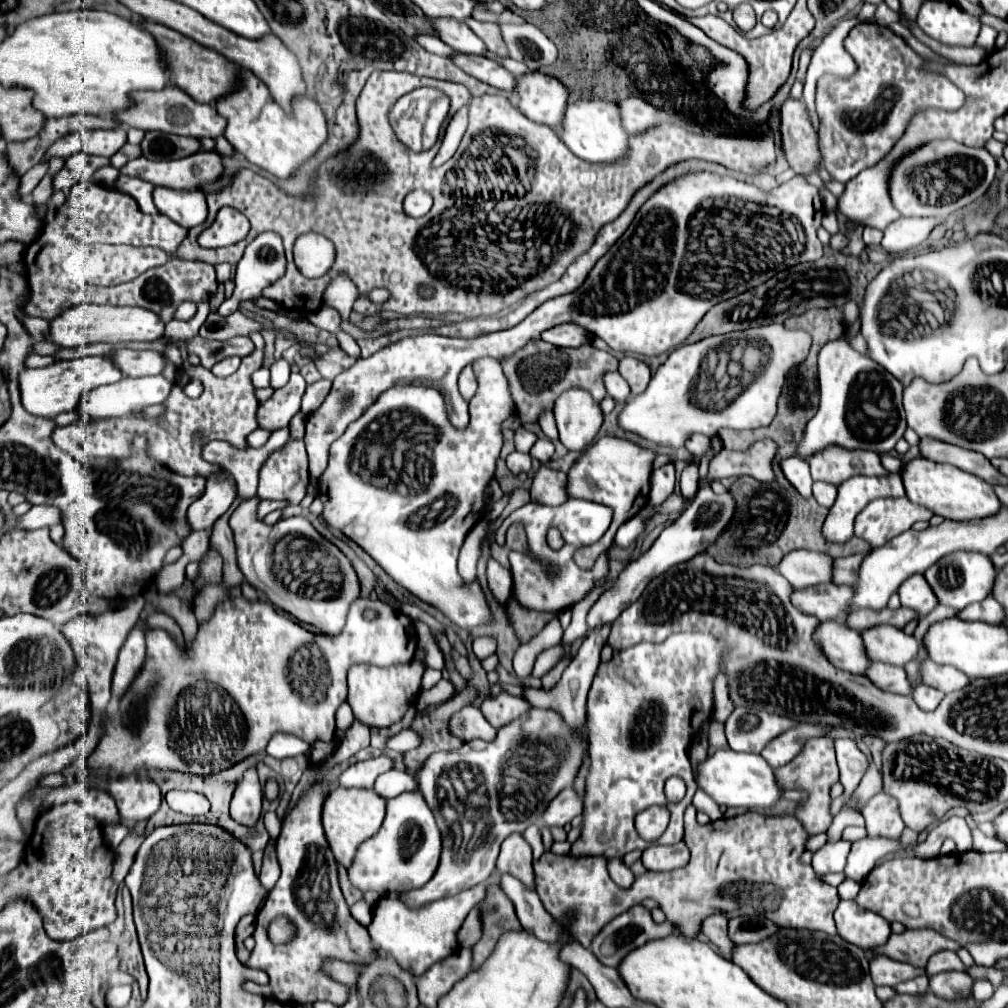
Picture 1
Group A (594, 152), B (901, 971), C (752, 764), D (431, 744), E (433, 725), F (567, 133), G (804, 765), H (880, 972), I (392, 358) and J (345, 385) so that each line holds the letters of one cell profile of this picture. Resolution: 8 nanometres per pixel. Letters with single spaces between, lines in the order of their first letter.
A F
B H
C
D E
G
I J

